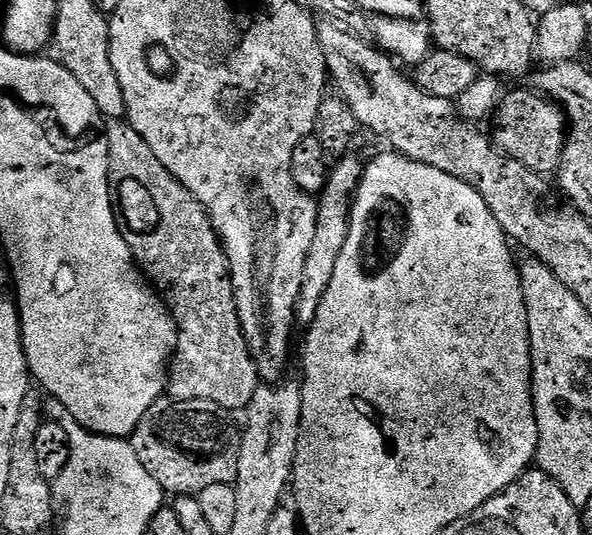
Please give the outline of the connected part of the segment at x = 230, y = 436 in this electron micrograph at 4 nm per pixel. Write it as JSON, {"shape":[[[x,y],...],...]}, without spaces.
{"shape":[[[162,399],[146,411],[133,429],[131,444],[139,463],[166,494],[202,493],[215,483],[236,486],[241,433],[229,422],[230,414],[210,401]]]}

